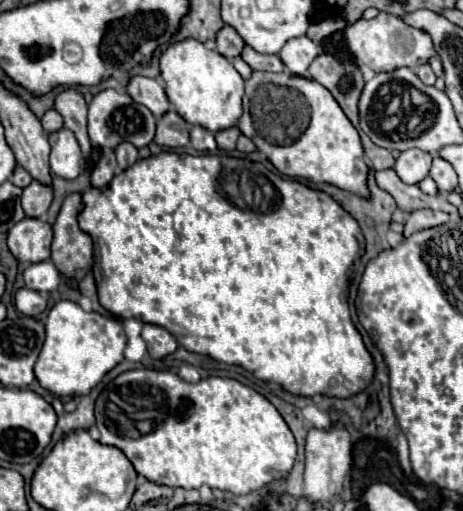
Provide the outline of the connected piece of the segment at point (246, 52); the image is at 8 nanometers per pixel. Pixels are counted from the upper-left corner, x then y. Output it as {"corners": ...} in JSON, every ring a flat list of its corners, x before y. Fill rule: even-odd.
{"corners":[[249,45,243,47,241,57,245,63,249,63,251,69,259,69,259,71,283,71,285,69,279,55,263,55,263,53,257,53,255,49,251,49]]}

